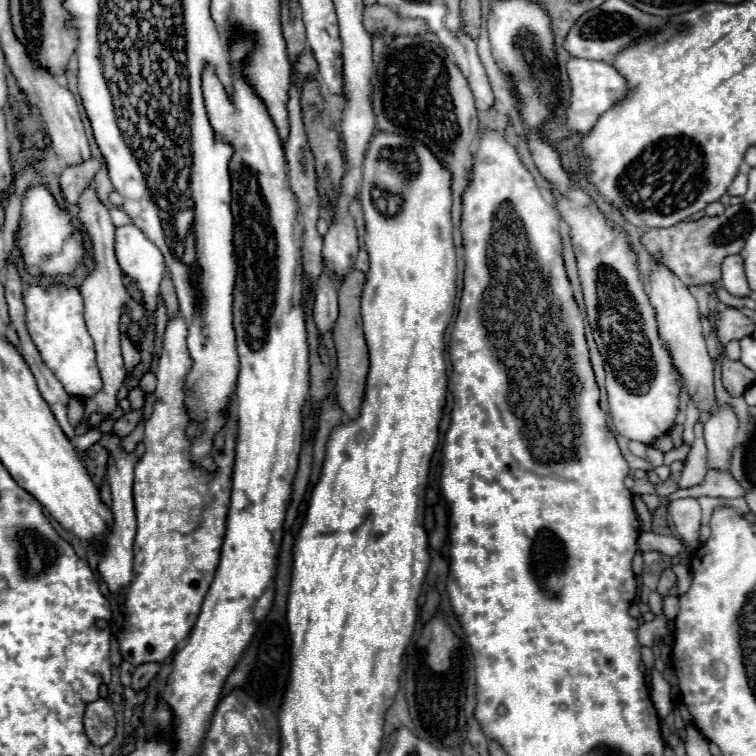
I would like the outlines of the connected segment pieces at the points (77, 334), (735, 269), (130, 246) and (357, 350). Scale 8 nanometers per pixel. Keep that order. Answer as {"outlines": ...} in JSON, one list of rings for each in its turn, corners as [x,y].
{"outlines":[[[[30,286],[24,294],[26,304],[26,326],[28,332],[40,350],[40,356],[48,368],[62,382],[64,390],[70,396],[94,396],[102,388],[100,372],[96,368],[96,352],[92,336],[84,324],[84,300],[76,288],[50,288],[44,290],[40,286]]],[[[732,254],[726,256],[722,262],[722,280],[720,284],[734,296],[748,296],[750,288],[744,276],[744,268],[742,268],[742,256],[740,254]]],[[[128,224],[128,226],[122,226],[122,228],[116,228],[116,258],[118,258],[118,264],[120,264],[122,272],[132,276],[132,280],[136,280],[136,284],[142,292],[142,306],[146,308],[146,318],[140,324],[144,324],[148,320],[148,314],[156,310],[160,280],[166,272],[164,256],[160,252],[160,248],[152,240],[148,240],[146,234],[140,228],[136,228],[134,224]]],[[[352,270],[340,290],[338,290],[338,304],[340,304],[340,316],[336,320],[334,326],[334,346],[336,346],[336,354],[338,354],[338,382],[336,382],[336,394],[338,394],[338,402],[340,408],[344,410],[344,414],[350,420],[356,420],[360,416],[360,408],[362,408],[362,400],[364,400],[364,390],[366,390],[366,376],[368,376],[368,348],[366,348],[366,340],[362,334],[362,318],[360,318],[360,296],[364,290],[364,282],[366,276],[358,270]]]]}

